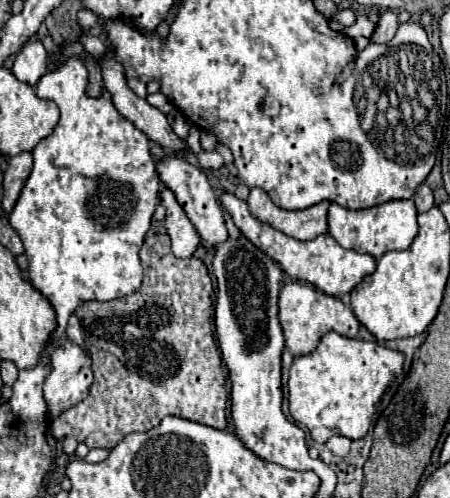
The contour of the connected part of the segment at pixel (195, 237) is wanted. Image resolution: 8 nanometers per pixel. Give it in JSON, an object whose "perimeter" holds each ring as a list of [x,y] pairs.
{"perimeter":[[[167,187],[161,189],[161,203],[167,211],[165,213],[165,227],[167,227],[167,233],[173,243],[173,253],[177,257],[191,257],[195,253],[195,249],[201,245],[197,229],[189,221],[183,207],[177,203],[171,189],[167,189]]]}

